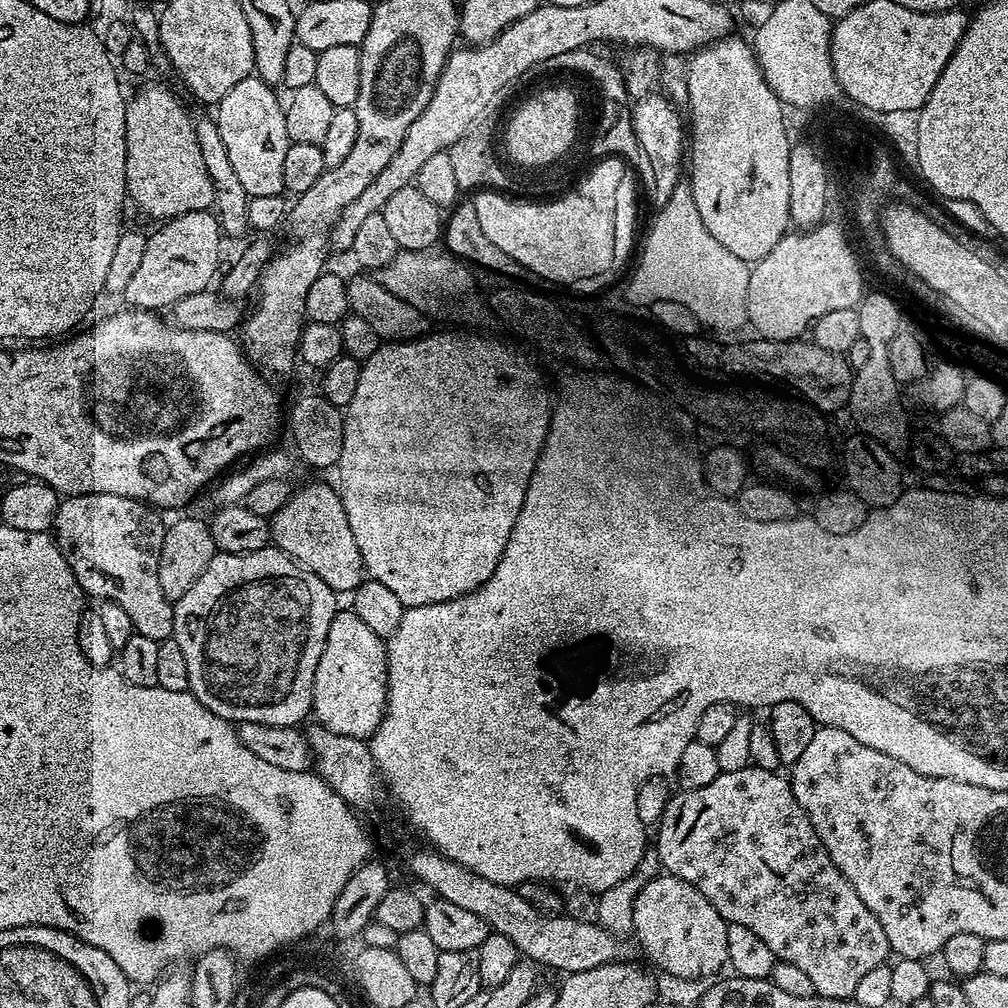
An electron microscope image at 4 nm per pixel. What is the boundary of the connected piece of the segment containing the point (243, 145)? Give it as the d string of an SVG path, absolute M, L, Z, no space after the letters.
M253 74L242 78L242 82L238 82L238 86L233 86L230 94L226 94L226 98L222 98L214 108L218 134L222 134L222 142L230 157L230 166L234 166L234 170L242 182L242 190L246 190L249 197L278 195L285 191L282 169L286 166L286 150L290 141L286 134L284 105L281 97L276 97L276 91L277 89L273 85Z

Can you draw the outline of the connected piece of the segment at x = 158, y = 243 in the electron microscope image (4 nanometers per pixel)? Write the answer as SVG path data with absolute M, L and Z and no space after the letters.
M211 211L184 213L172 219L165 219L156 233L151 233L146 242L146 254L138 271L126 282L126 290L122 294L125 305L133 308L147 308L149 310L167 309L188 294L197 294L207 289L212 283L212 275L216 272L216 263L220 260L220 240L222 231L220 222Z

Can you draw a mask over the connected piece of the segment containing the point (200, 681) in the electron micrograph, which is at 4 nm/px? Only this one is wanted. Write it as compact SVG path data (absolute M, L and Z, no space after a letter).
M269 546L257 552L222 552L217 551L212 561L206 566L206 570L182 594L180 600L175 601L172 609L172 634L171 639L178 642L178 650L182 650L182 658L186 660L186 674L188 675L188 687L193 696L206 706L214 714L221 716L223 720L237 722L265 723L266 726L290 727L299 725L304 715L312 712L312 687L314 686L314 674L318 670L318 658L322 658L322 646L326 646L326 634L330 630L330 622L338 611L337 593L322 582L314 574L305 572L299 564L295 563L286 553L275 546Z

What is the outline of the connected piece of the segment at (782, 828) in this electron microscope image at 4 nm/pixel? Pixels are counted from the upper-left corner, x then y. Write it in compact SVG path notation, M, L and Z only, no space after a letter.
M749 766L733 772L721 772L714 778L714 782L710 782L707 786L680 790L677 791L677 796L676 793L669 795L666 810L655 829L657 832L654 855L659 867L667 875L676 876L679 880L685 880L690 886L697 888L728 924L746 926L746 930L754 930L754 934L758 934L758 938L762 938L762 942L766 942L766 946L770 946L770 950L776 955L777 961L793 964L798 966L798 970L803 970L806 978L810 978L815 995L829 996L835 1000L846 1000L855 997L856 983L858 978L862 978L862 974L874 970L874 966L883 964L889 959L887 957L890 956L888 939L878 922L878 918L874 918L874 914L870 914L870 910L858 898L858 894L850 886L848 879L840 875L840 871L836 869L832 859L826 854L826 850L820 844L818 834L810 826L808 815L802 810L802 806L798 806L798 802L794 798L791 783L785 777L783 780L780 775L779 771L767 772L761 768Z

